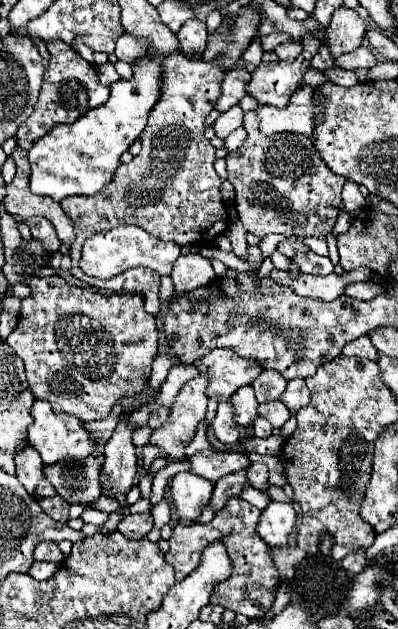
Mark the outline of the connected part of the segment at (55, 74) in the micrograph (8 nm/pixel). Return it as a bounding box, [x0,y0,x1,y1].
[17,42,109,142]

